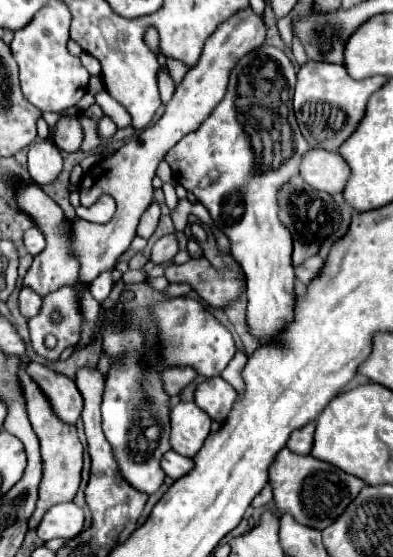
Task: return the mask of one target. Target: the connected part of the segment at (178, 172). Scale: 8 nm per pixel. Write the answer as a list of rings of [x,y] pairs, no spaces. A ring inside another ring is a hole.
[[[263,44],[259,50],[253,50],[237,60],[231,70],[225,98],[195,132],[189,132],[167,152],[167,164],[173,170],[173,178],[209,210],[213,224],[229,238],[231,256],[237,260],[247,278],[247,324],[251,334],[259,336],[261,342],[271,340],[277,330],[281,332],[281,326],[293,318],[293,234],[279,220],[279,190],[297,174],[299,160],[309,150],[297,124],[287,118],[293,116],[293,88],[295,68],[287,54],[275,46]],[[267,146],[277,152],[261,152]]]

